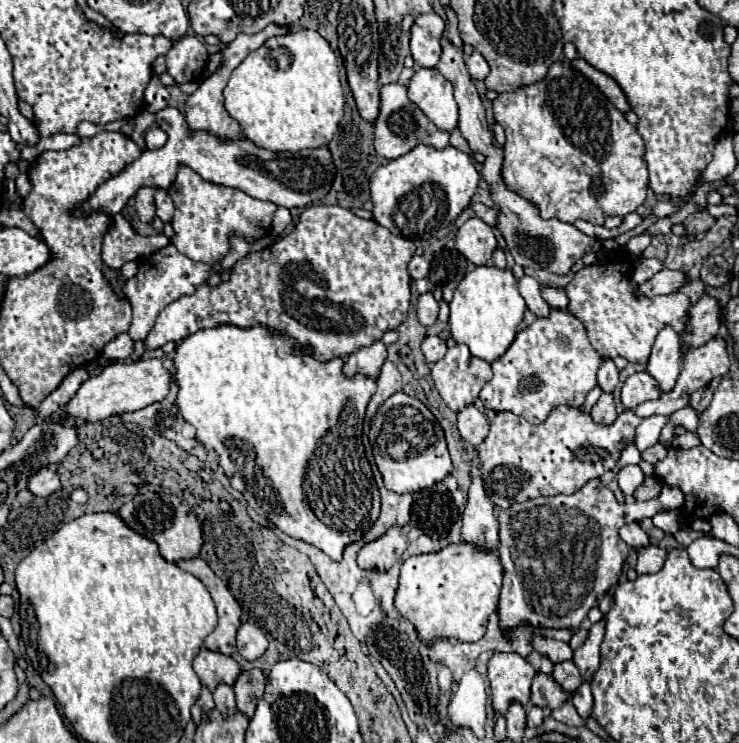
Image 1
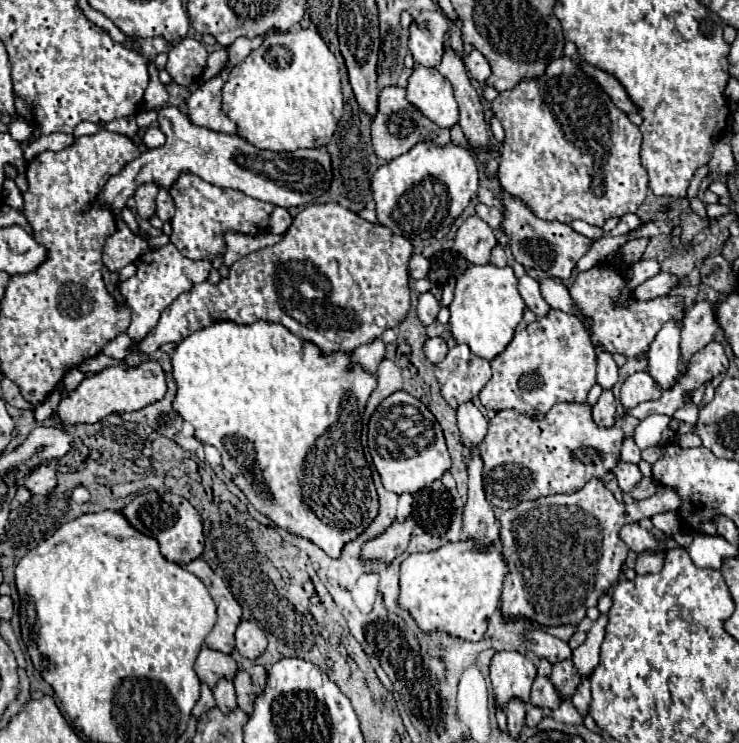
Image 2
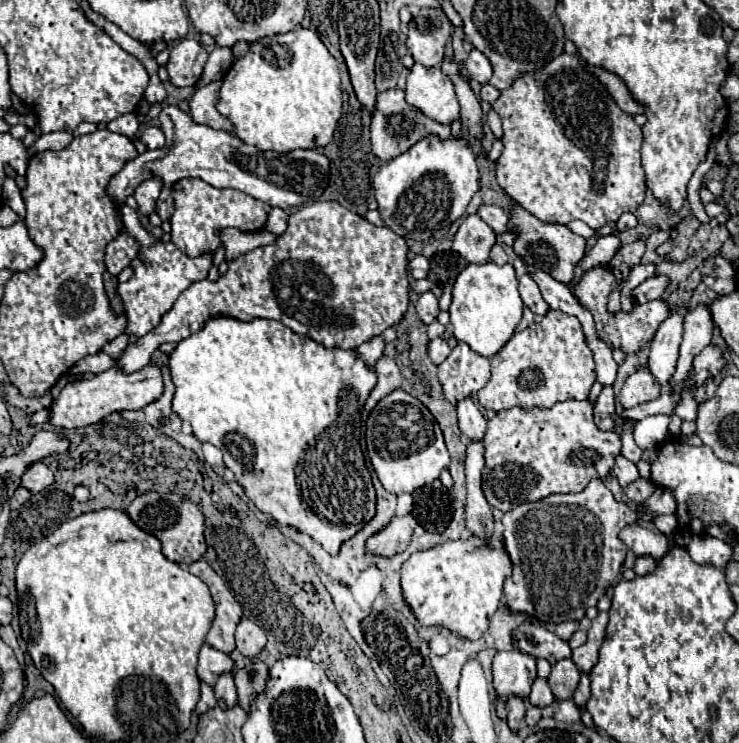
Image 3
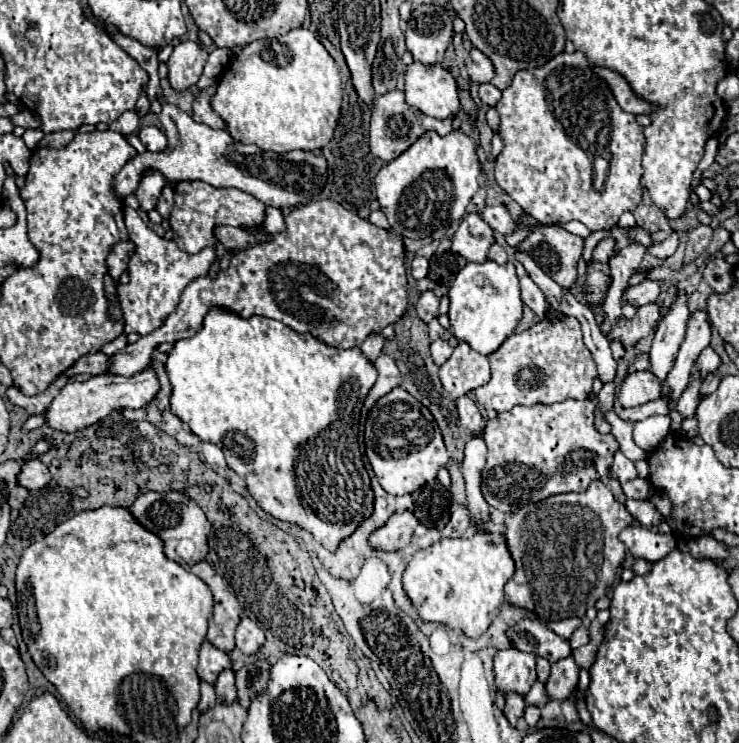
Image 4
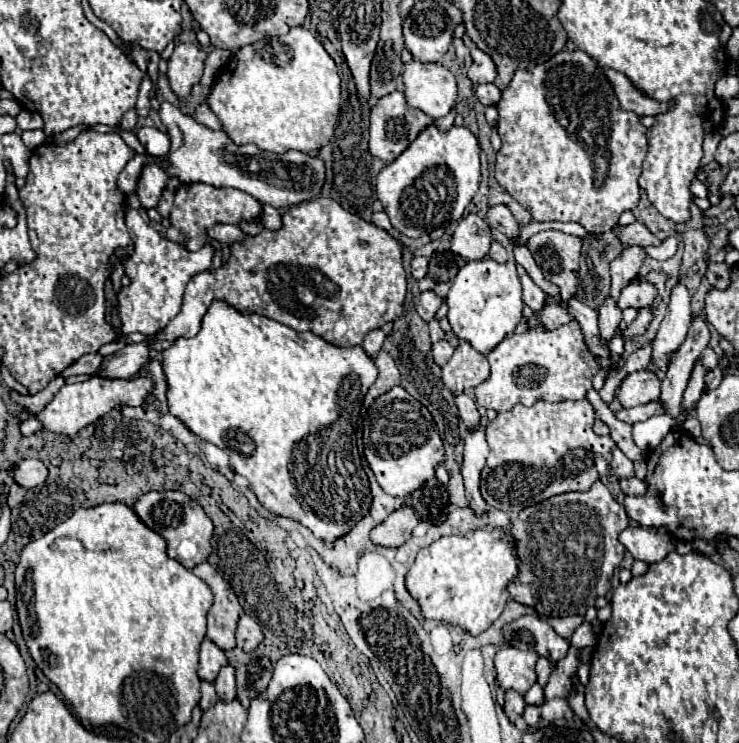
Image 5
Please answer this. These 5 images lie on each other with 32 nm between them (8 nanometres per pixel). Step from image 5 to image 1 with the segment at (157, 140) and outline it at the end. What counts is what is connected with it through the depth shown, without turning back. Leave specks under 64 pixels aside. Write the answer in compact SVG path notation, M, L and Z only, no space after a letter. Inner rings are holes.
M152 128L152 130L146 132L146 146L148 146L150 150L162 148L162 146L166 144L166 138L168 138L168 134L166 134L162 128Z

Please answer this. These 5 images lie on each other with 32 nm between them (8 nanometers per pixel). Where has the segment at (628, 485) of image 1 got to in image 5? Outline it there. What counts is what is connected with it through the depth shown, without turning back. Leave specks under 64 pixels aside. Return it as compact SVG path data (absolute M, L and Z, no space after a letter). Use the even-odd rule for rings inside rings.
M614 448L614 458L612 458L612 464L610 464L610 472L616 476L616 478L632 478L634 476L634 466L632 466L632 460L628 460L622 450Z

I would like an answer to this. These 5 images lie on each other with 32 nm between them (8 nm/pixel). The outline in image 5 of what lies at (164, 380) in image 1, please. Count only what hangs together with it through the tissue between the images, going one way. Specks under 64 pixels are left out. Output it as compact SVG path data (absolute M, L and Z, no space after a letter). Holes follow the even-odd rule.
M144 374L144 376L134 376L130 380L124 378L104 378L104 376L92 376L84 382L76 384L66 384L60 388L60 392L54 396L54 400L38 414L42 420L44 428L58 432L62 436L74 436L78 430L84 426L96 422L104 414L108 414L112 408L122 408L122 406L140 406L146 402L146 398L154 392L154 380Z

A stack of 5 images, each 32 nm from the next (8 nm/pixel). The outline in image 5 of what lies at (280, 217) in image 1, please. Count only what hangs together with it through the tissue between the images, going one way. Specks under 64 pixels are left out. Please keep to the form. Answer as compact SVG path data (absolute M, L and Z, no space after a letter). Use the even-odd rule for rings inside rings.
M266 204L264 210L262 210L262 224L264 224L266 230L278 230L278 228L282 228L280 212L276 208L272 208L272 206Z

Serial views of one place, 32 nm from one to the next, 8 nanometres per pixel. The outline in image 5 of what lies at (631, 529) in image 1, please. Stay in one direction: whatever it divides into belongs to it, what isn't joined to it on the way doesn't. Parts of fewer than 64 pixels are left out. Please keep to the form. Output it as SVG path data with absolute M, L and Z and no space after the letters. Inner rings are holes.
M628 526L626 530L622 530L620 542L636 560L644 560L648 564L660 562L670 550L676 548L674 536L658 534L650 528L640 526Z

